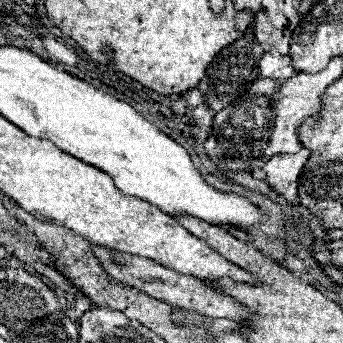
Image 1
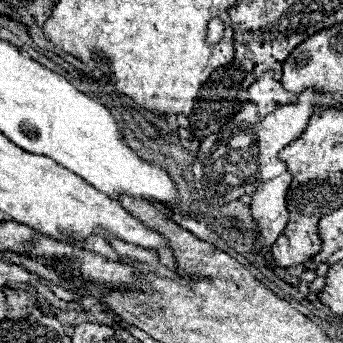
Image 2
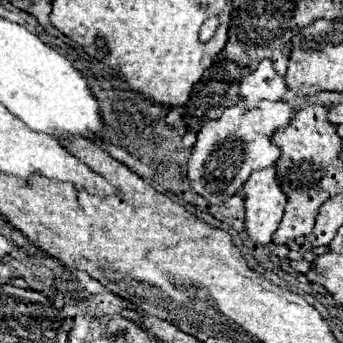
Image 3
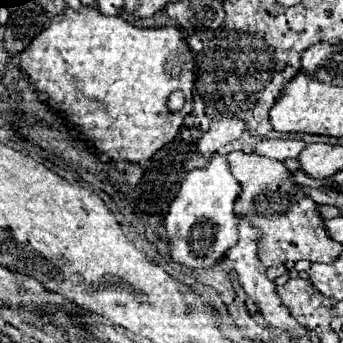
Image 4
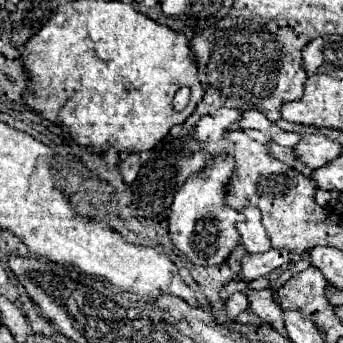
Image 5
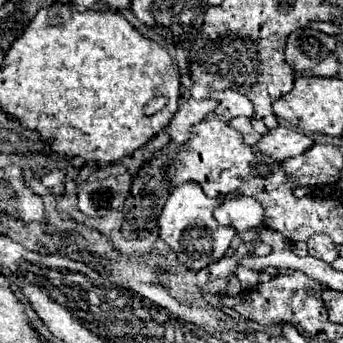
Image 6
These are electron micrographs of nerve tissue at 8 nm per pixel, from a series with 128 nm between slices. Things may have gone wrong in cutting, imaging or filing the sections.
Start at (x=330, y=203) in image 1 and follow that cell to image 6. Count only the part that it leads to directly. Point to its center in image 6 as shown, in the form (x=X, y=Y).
(x=216, y=159)

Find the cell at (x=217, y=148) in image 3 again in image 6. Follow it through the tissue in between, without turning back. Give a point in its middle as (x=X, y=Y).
(x=186, y=223)

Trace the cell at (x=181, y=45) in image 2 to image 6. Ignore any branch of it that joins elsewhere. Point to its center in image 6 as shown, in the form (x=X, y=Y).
(x=80, y=80)

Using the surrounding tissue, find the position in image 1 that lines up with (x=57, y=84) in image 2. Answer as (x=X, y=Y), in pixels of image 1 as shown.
(x=59, y=75)

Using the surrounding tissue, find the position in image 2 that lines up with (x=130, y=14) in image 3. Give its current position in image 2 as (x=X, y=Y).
(x=126, y=37)

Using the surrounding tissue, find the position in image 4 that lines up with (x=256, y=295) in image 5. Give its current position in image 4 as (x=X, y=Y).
(x=248, y=314)

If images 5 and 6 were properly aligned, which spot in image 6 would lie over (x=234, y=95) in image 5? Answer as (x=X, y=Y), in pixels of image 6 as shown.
(x=222, y=82)

